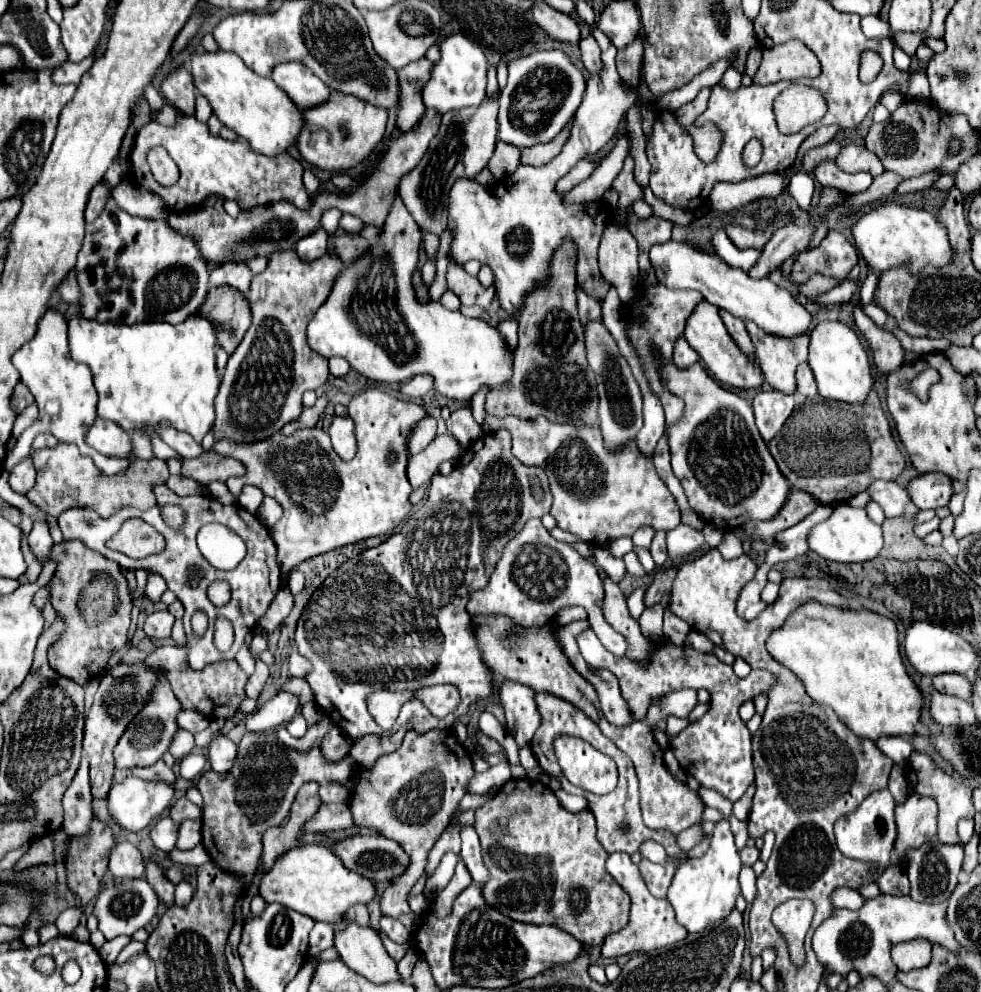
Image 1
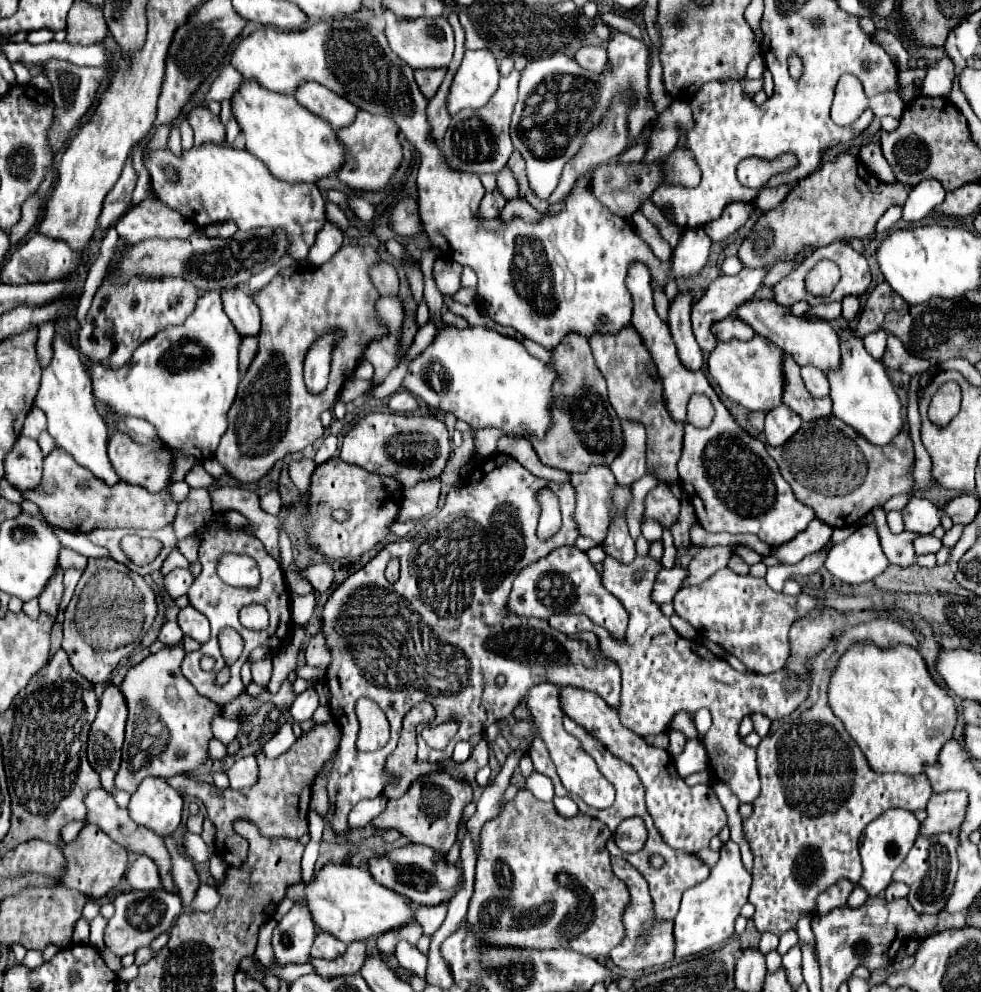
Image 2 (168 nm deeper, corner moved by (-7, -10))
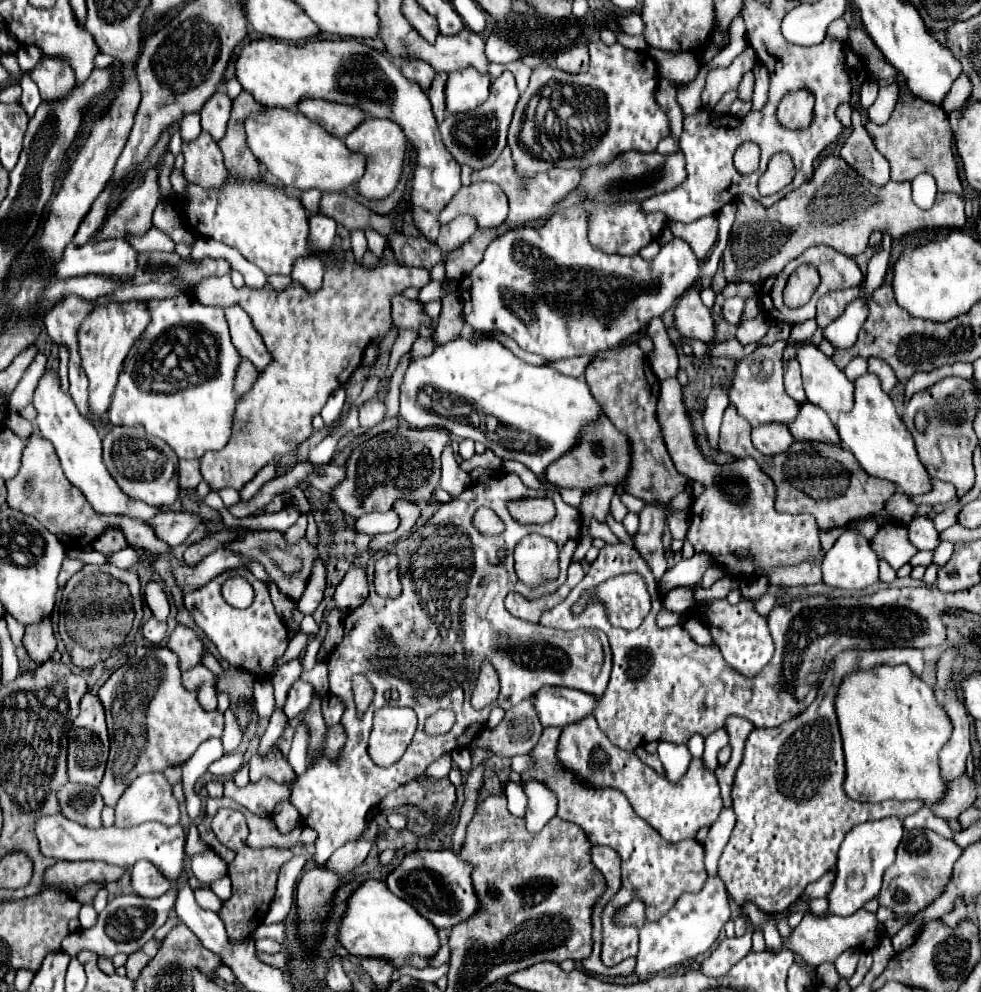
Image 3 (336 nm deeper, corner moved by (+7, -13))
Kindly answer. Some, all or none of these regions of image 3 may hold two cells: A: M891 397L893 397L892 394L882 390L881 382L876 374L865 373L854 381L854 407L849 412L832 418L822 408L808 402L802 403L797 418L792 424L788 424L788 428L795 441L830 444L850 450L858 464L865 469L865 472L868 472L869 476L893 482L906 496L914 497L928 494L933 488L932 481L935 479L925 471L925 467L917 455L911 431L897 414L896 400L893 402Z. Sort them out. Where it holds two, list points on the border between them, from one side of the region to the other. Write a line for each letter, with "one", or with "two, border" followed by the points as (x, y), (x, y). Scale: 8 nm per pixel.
A: two, border (835, 418), (837, 433), (842, 445)

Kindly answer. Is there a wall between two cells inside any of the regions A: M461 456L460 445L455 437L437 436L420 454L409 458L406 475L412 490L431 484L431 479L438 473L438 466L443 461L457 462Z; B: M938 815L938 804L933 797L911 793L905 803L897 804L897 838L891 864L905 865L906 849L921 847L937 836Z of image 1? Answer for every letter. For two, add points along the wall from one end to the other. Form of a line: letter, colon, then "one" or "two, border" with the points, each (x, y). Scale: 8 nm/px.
A: one
B: one

